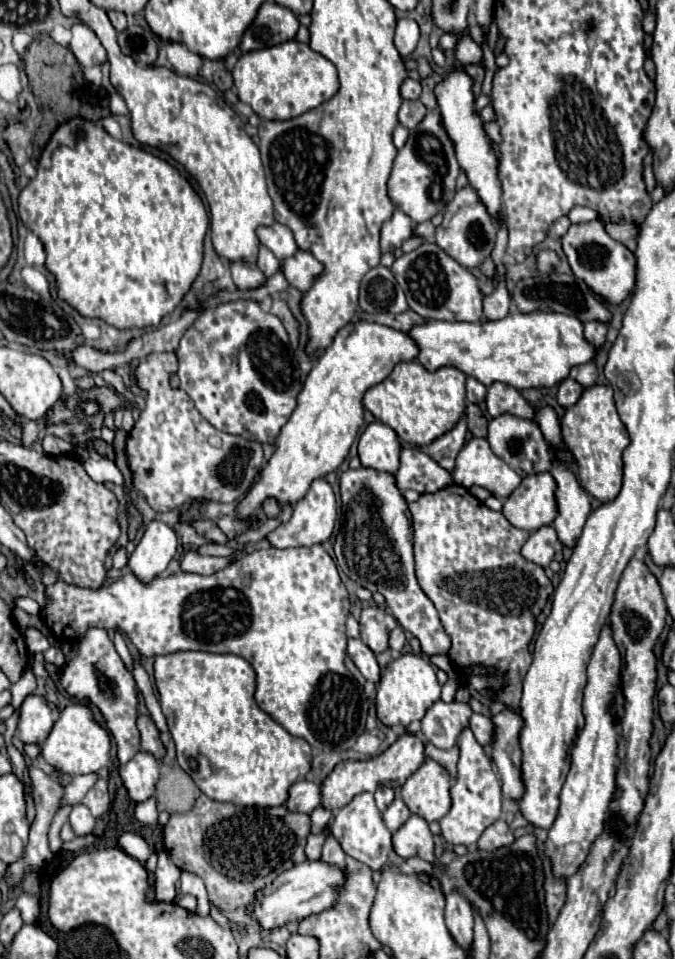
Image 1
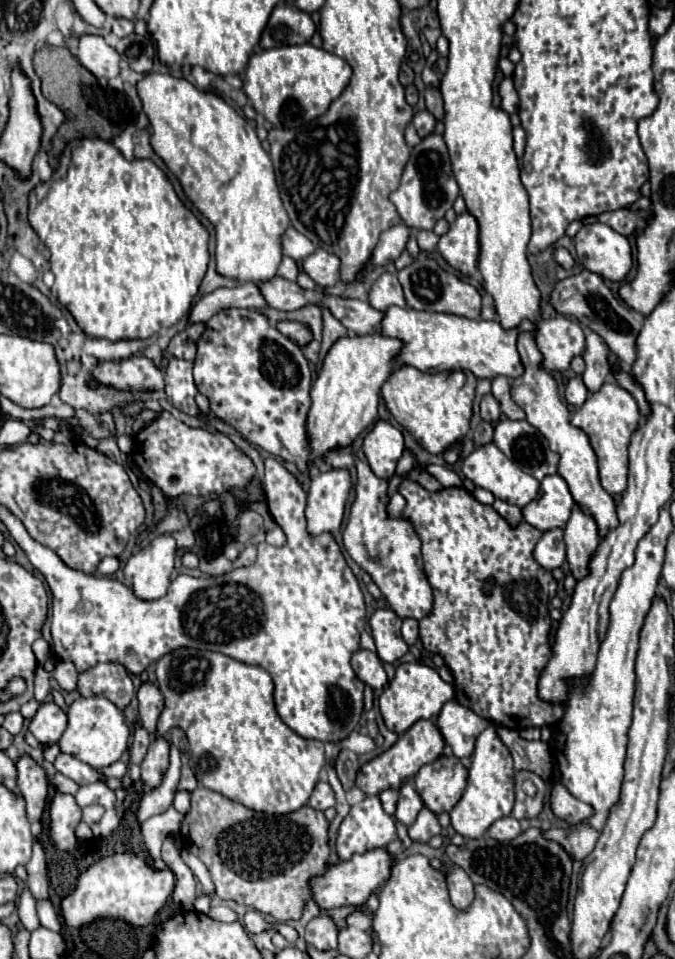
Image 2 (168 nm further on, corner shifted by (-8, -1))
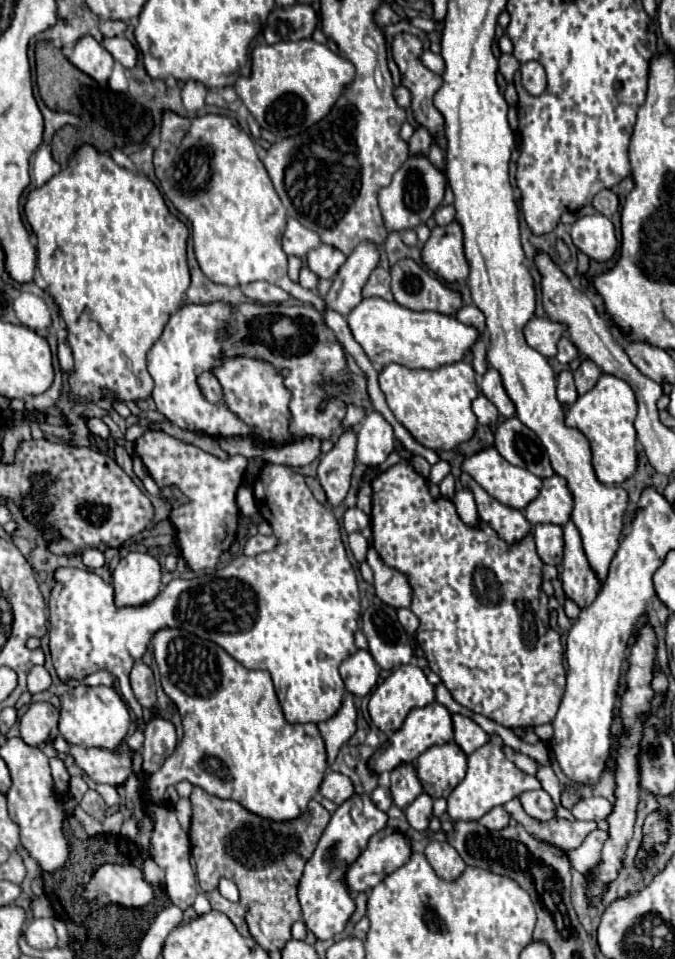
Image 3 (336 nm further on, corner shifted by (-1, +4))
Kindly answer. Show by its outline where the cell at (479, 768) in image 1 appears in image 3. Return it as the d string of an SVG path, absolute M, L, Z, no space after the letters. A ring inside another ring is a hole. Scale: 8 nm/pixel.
M491 736L491 742L487 742L485 746L481 746L479 750L475 750L469 756L467 776L455 786L455 790L447 798L447 802L449 802L447 814L453 822L457 822L457 820L479 820L491 808L503 806L505 802L509 802L511 798L519 796L527 790L541 788L537 778L523 774L511 760L507 760L507 756L501 750L501 744L503 742L499 736Z

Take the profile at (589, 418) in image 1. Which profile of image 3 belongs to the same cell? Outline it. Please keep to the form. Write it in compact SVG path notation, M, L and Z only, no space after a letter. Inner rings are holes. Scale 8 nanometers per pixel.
M601 374L599 382L593 390L579 396L577 402L567 410L567 426L581 430L593 450L593 468L603 484L621 484L637 470L637 432L635 432L635 416L637 416L637 400L631 386L615 378L613 374Z

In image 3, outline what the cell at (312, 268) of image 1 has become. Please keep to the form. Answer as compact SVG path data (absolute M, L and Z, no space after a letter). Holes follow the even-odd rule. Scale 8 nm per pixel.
M321 244L307 254L307 264L319 278L333 278L337 274L337 262L341 266L345 260L347 256L343 252L327 244Z

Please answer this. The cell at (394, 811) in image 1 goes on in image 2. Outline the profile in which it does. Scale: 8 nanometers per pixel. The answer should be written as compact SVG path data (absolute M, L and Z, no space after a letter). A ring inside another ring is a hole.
M412 783L402 785L400 799L398 799L398 809L396 809L396 819L404 825L412 825L422 807L424 807L424 803L422 803L420 795L416 793L414 785Z

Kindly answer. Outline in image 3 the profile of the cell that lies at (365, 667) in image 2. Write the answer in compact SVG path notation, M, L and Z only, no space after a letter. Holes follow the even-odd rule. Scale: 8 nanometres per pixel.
M357 650L353 656L349 656L341 664L339 672L345 682L345 688L357 698L369 694L371 688L377 684L379 676L379 668L367 650Z

